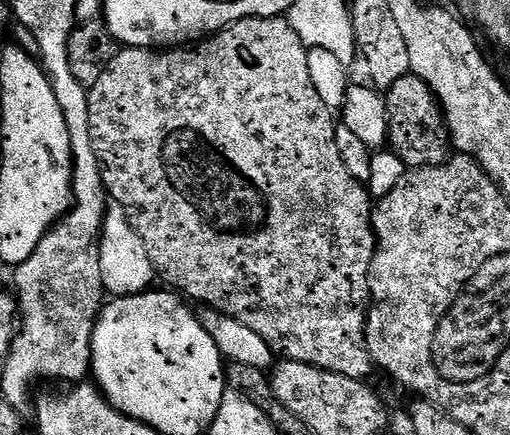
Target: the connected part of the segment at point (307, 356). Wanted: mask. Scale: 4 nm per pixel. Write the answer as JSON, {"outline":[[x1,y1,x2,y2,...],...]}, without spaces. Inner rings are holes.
{"outline":[[283,16,278,18,242,18,241,21,234,22,232,26,228,26,226,30,221,30,217,34,208,36,190,48,120,49,116,53,115,59,109,64,109,68,105,68,105,72,101,72,101,80,97,80,97,84,93,84,88,89,89,140,93,140,93,153,97,156,97,164,101,168,101,180,108,192,110,201,114,205,120,206,127,213,131,227,135,229,137,236,141,236,141,240,145,244,145,252,151,261,152,271,157,275,158,281,159,278,163,281,160,283,164,287,178,292,184,299,190,300,192,303,204,302,202,304,204,307,219,310,223,314,233,316,233,320,241,320,241,324,253,328,253,332,257,332,257,336,261,336,261,340,265,340,265,344,269,344,269,348,280,359,292,358,298,362,313,364,322,370,337,372,341,376,367,380,370,379,371,370,373,371,371,353,367,350,367,311,371,305,371,289,369,288,369,276,367,273,375,255,375,229,371,223,373,199,364,183,358,182,353,176,349,176,349,171,345,168,344,161,341,160,341,155,337,150,337,143,334,139,337,122,336,119,331,119,334,118,333,112,327,107,325,100,321,100,321,96,317,96,317,88,313,88,313,79,309,76,307,51,308,47,306,44,302,42,300,36,291,27,288,19]]}

